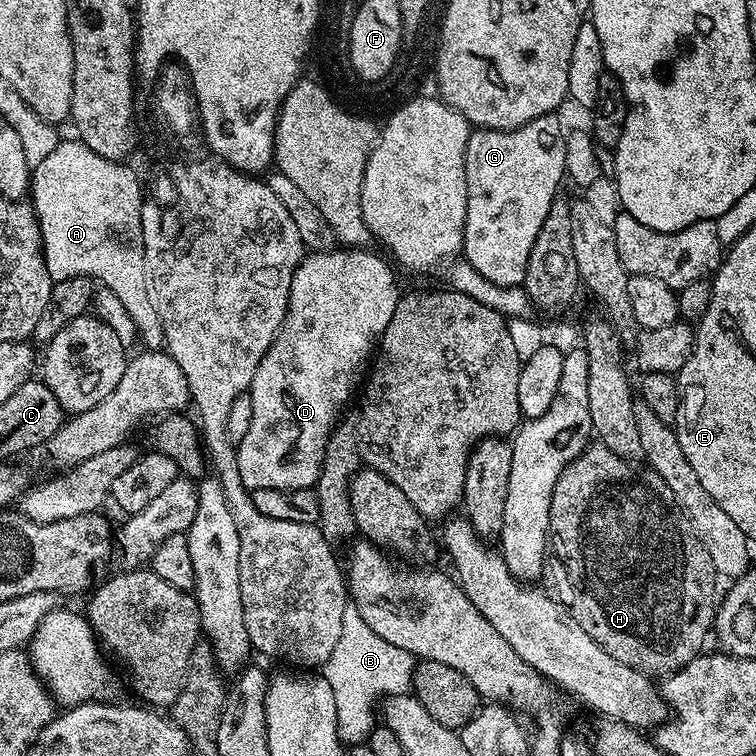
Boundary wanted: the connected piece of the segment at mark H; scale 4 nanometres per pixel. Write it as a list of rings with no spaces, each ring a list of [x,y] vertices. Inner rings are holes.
[[[592,442],[582,454],[578,454],[578,458],[574,458],[574,462],[570,462],[570,466],[566,466],[566,470],[562,470],[550,498],[548,555],[544,558],[542,584],[548,595],[567,610],[570,618],[574,618],[574,622],[578,622],[578,626],[582,626],[582,630],[586,630],[586,634],[590,634],[590,638],[594,638],[594,642],[598,642],[598,646],[610,654],[610,658],[618,658],[622,666],[630,666],[649,678],[671,676],[685,668],[695,656],[705,651],[704,639],[713,631],[718,607],[716,580],[718,573],[710,562],[710,554],[706,554],[706,546],[696,537],[683,510],[677,506],[674,494],[670,494],[670,486],[666,486],[666,482],[662,482],[662,478],[658,478],[658,474],[651,468],[614,454],[614,450],[605,444]]]

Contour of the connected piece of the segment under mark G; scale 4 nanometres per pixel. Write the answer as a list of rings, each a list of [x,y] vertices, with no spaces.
[[[493,128],[473,131],[466,142],[468,209],[464,223],[463,259],[470,266],[474,266],[474,270],[478,270],[482,278],[498,286],[515,288],[523,285],[530,250],[533,249],[534,240],[551,204],[558,197],[560,180],[564,179],[564,167],[561,164],[520,164],[520,144],[516,144],[516,136]]]

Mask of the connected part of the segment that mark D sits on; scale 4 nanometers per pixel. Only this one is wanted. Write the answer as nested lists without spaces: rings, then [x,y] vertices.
[[[348,246],[343,250],[331,252],[308,252],[300,261],[300,265],[296,267],[294,278],[290,282],[290,302],[288,303],[286,318],[282,322],[270,350],[266,350],[262,362],[258,362],[258,370],[254,370],[250,389],[254,402],[254,419],[250,422],[250,430],[246,430],[246,438],[242,438],[235,445],[238,474],[242,474],[242,482],[250,490],[286,490],[289,492],[299,488],[312,488],[320,476],[320,467],[324,461],[324,447],[328,445],[328,437],[332,435],[342,413],[349,407],[354,393],[361,387],[362,381],[369,371],[370,361],[377,351],[380,335],[386,330],[386,326],[390,326],[394,306],[398,306],[402,295],[402,288],[396,285],[396,276],[392,273],[393,265],[387,259],[384,261],[382,257],[364,251],[368,250],[357,250],[355,247]]]

